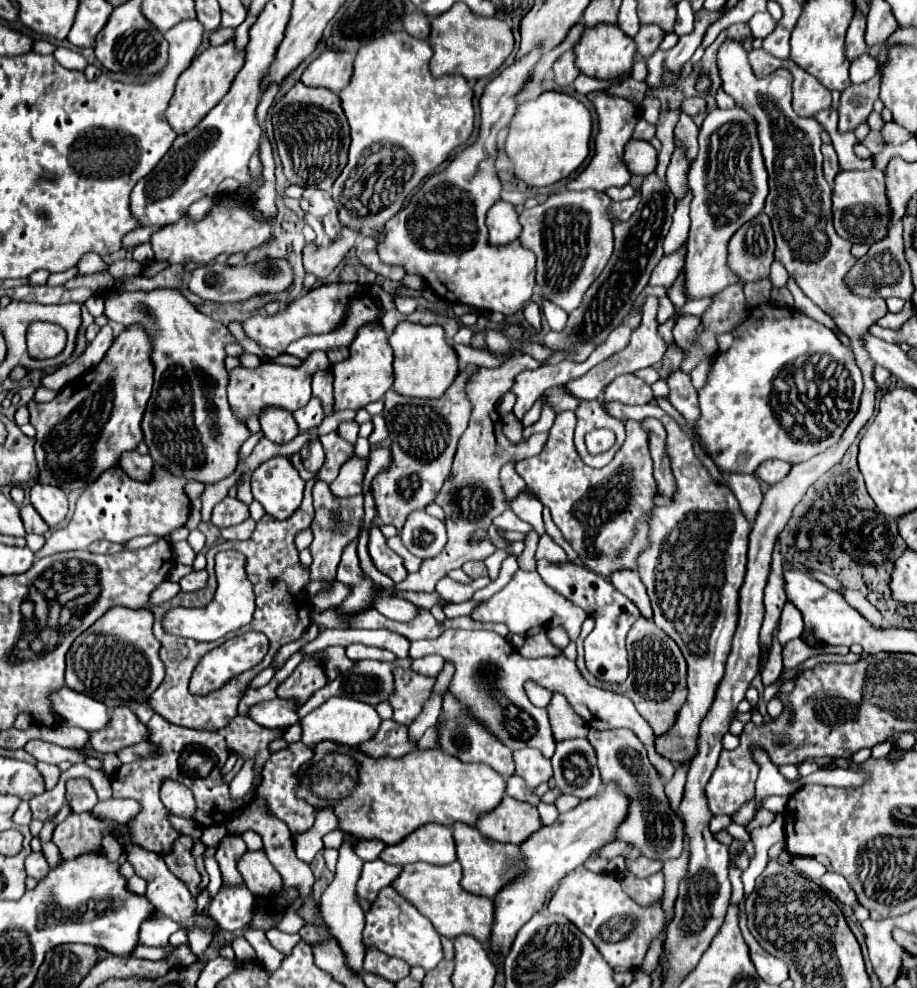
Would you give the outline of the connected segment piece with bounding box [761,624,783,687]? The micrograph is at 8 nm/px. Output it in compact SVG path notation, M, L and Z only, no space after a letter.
M779 624L776 631L774 631L772 648L770 650L768 661L761 672L764 687L769 686L776 681L783 670L782 646L777 639L778 631Z

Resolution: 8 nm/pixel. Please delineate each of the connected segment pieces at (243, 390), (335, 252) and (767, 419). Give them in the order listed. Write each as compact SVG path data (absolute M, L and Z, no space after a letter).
M315 351L304 361L302 367L288 367L288 365L280 365L280 363L264 363L258 369L246 369L246 367L238 367L234 371L230 371L230 385L228 385L228 399L232 403L232 407L236 409L238 417L244 421L246 415L252 413L260 413L260 409L268 407L268 405L278 405L284 407L288 411L296 411L300 407L304 407L310 397L310 379L314 375L314 371L326 370L330 368L330 362L327 353L324 351Z
M342 227L342 237L334 243L330 243L324 249L318 249L316 245L304 247L304 269L306 273L314 273L318 279L328 277L334 267L344 259L344 255L354 247L360 233Z
M762 303L752 309L740 327L718 335L718 355L708 373L708 383L704 389L698 389L700 419L696 419L696 433L704 445L702 449L712 457L722 473L752 475L766 459L782 459L796 465L826 451L840 439L846 429L844 423L840 423L828 439L820 439L820 443L792 443L792 439L784 435L784 427L772 419L772 407L768 407L772 379L776 379L776 371L780 371L784 363L792 363L792 359L800 359L800 355L832 355L840 367L848 367L848 375L852 375L852 411L848 411L844 419L856 415L862 393L862 373L856 367L854 353L844 347L830 329L808 315L790 307Z

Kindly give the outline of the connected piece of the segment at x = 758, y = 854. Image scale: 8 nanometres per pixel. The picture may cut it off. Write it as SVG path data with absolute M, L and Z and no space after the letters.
M778 815L774 819L772 825L768 827L756 827L752 833L752 843L754 843L754 857L750 859L748 869L742 871L742 883L744 883L744 897L748 897L754 891L754 881L756 877L764 871L766 863L768 863L768 849L778 843L784 841L784 817Z

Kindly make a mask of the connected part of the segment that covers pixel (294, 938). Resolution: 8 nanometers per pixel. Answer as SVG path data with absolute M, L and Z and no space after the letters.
M270 929L266 933L266 937L272 943L272 947L278 949L282 955L290 955L292 953L292 947L300 941L300 935L298 933L296 935L288 935L288 933L282 933L278 929Z

